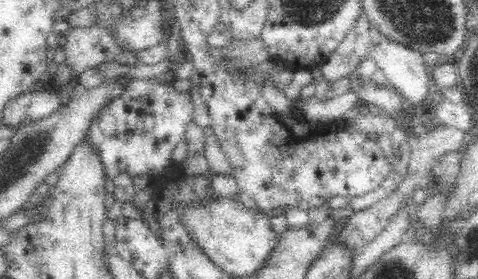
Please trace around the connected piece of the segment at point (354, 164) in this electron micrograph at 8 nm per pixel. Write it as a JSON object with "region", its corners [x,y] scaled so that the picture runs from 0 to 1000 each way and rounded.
{"region":[[[456,229],[446,301],[458,287],[467,337],[450,337],[458,323],[437,323],[437,301],[421,308],[416,294],[416,348],[433,376],[437,452],[479,577],[487,609],[483,631],[496,649],[502,695],[533,720],[544,760],[588,742],[626,742],[642,760],[686,710],[762,695],[822,616],[801,530],[793,523],[793,473],[780,473],[776,487],[759,487],[755,473],[751,487],[713,480],[663,495],[659,480],[743,473],[743,452],[730,452],[726,430],[651,441],[619,384],[592,401],[573,398],[546,344],[542,283],[504,269],[490,276],[485,258]]]}

